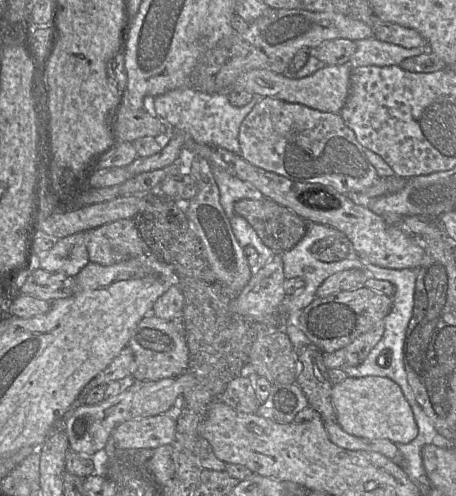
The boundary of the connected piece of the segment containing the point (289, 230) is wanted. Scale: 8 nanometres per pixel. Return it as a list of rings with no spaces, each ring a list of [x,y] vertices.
[[[266,197],[241,199],[234,204],[234,211],[246,219],[263,243],[276,253],[292,249],[307,231],[306,220]]]

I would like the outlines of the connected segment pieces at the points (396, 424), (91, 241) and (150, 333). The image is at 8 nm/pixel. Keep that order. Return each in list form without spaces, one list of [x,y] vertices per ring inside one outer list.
[[[347,377],[332,388],[332,402],[337,423],[347,433],[367,439],[388,439],[393,443],[406,444],[418,435],[412,408],[400,386],[387,377]]]
[[[133,219],[117,220],[84,233],[93,263],[113,265],[149,253]]]
[[[153,313],[146,315],[138,323],[128,346],[134,354],[132,378],[135,380],[159,381],[179,376],[188,369],[189,349],[185,337],[177,332],[172,321],[158,318]]]

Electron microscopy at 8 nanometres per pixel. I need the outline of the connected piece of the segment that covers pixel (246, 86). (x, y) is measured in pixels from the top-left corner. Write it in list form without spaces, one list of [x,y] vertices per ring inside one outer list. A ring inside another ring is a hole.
[[[349,64],[326,65],[311,75],[292,79],[270,70],[254,69],[240,75],[230,90],[245,90],[254,96],[272,97],[289,103],[299,103],[322,112],[339,113],[348,97],[350,72]]]

